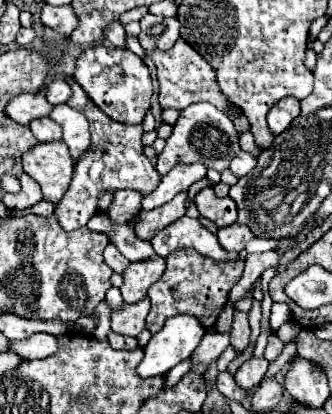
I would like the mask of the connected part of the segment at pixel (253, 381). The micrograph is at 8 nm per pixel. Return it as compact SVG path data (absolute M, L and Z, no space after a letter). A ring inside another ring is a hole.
M252 357L252 359L248 359L246 363L240 365L240 369L234 373L234 379L242 389L248 391L264 379L266 371L268 371L268 361L264 357L260 357L260 359Z

